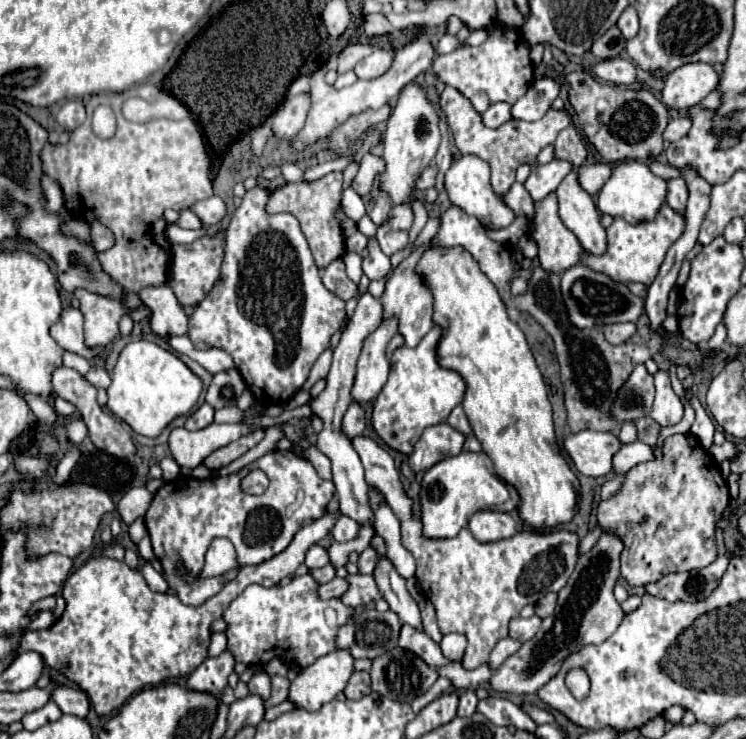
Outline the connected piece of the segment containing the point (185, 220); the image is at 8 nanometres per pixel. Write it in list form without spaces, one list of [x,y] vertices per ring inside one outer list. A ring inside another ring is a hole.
[[[181,210],[181,218],[177,220],[177,226],[181,228],[201,228],[201,218],[197,218],[197,214],[193,214],[193,210]]]

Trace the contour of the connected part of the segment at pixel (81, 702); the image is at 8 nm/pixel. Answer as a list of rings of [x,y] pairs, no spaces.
[[[59,686],[53,692],[53,700],[63,710],[63,714],[73,714],[73,716],[79,716],[79,718],[87,718],[89,710],[91,710],[91,702],[81,688]]]

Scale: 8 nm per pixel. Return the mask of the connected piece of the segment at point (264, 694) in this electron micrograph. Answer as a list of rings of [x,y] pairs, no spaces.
[[[257,672],[251,680],[249,680],[249,692],[261,696],[263,700],[267,700],[271,696],[271,680],[265,672]]]

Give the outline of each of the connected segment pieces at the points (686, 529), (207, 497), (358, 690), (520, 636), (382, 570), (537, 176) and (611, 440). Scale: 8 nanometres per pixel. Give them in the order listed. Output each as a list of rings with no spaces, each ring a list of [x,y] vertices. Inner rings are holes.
[[[645,416],[635,422],[637,424],[637,440],[645,442],[653,448],[655,458],[647,464],[637,464],[625,474],[623,486],[607,500],[601,500],[597,506],[597,524],[603,532],[609,532],[623,540],[621,552],[621,576],[629,586],[645,586],[649,582],[657,582],[671,572],[687,572],[699,570],[715,562],[717,546],[715,546],[715,526],[713,522],[719,518],[723,508],[729,504],[727,482],[721,476],[719,468],[715,468],[715,458],[697,442],[697,438],[687,434],[673,434],[663,440],[663,446],[657,444],[661,426]]]
[[[273,450],[263,458],[251,462],[249,466],[241,468],[237,474],[229,474],[225,478],[197,480],[189,476],[167,482],[163,488],[157,490],[147,510],[145,526],[169,588],[179,596],[181,602],[199,606],[207,598],[217,594],[221,586],[225,586],[225,582],[233,580],[239,570],[233,568],[221,576],[199,578],[193,584],[189,584],[179,580],[179,576],[175,574],[177,560],[183,560],[187,570],[199,574],[203,570],[205,552],[209,544],[215,538],[223,536],[233,542],[239,568],[261,564],[283,552],[299,528],[321,518],[333,494],[333,480],[319,478],[319,474],[307,458],[297,456],[293,450]],[[251,470],[263,470],[269,478],[269,488],[261,496],[251,496],[241,490],[241,480]]]
[[[353,672],[353,676],[349,678],[349,684],[345,688],[345,696],[349,700],[359,700],[359,698],[363,698],[369,692],[371,692],[369,672]]]
[[[537,614],[531,618],[513,618],[513,622],[509,622],[509,636],[513,640],[527,642],[537,634],[539,628],[541,628],[541,618]]]
[[[373,536],[371,546],[383,556],[377,570],[373,572],[377,586],[383,594],[383,598],[387,600],[389,608],[399,616],[399,620],[403,624],[409,624],[411,628],[423,632],[423,620],[421,620],[421,612],[417,602],[411,598],[411,594],[405,588],[405,580],[397,574],[397,570],[393,568],[393,564],[385,558],[385,544],[379,536]]]
[[[551,160],[549,164],[533,168],[529,178],[525,180],[525,188],[533,200],[543,200],[549,192],[555,192],[555,188],[561,184],[567,172],[569,172],[569,162]]]
[[[583,430],[567,436],[563,448],[581,474],[597,478],[611,472],[611,458],[621,448],[621,442],[611,432]]]

